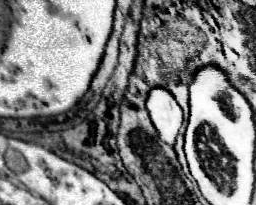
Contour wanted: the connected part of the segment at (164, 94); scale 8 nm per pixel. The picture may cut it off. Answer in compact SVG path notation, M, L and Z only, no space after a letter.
M154 87L146 99L146 107L150 111L152 123L160 131L160 139L174 143L182 125L182 107L174 95L164 87Z

